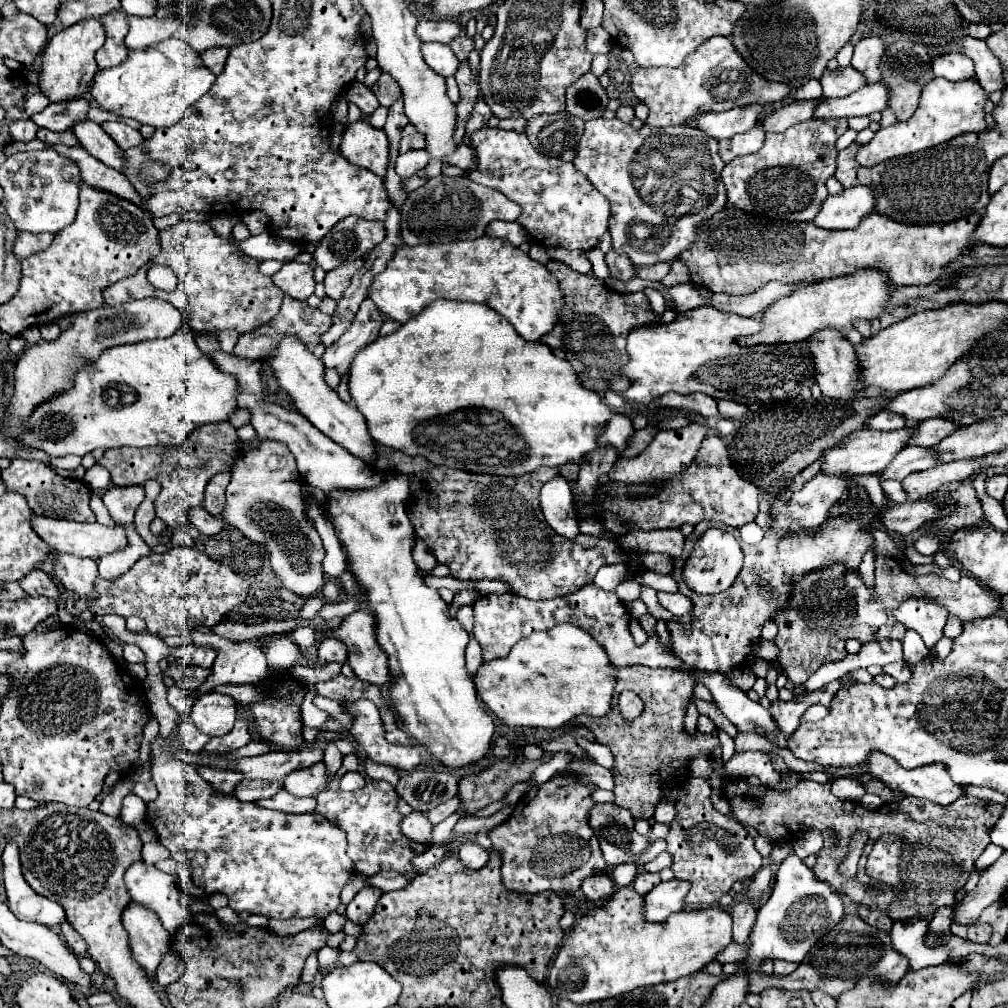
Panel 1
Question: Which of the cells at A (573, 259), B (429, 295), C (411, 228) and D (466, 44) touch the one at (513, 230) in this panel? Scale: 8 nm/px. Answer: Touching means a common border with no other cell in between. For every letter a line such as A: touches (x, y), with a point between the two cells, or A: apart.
A: apart
B: touches (505, 239)
C: touches (498, 220)
D: apart

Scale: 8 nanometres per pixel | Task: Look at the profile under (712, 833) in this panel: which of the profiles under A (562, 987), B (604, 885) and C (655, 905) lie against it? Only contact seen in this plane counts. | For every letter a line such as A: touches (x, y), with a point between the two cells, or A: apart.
A: touches (708, 905)
B: apart
C: touches (689, 888)

